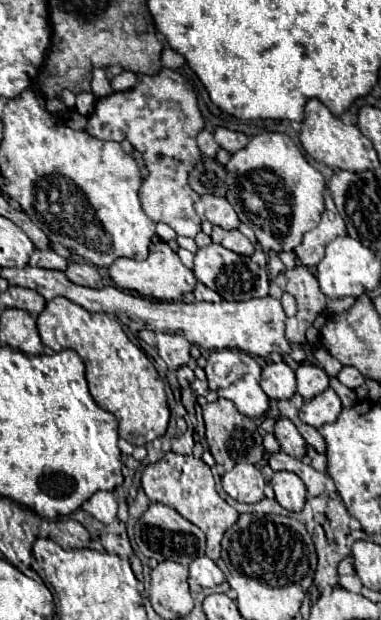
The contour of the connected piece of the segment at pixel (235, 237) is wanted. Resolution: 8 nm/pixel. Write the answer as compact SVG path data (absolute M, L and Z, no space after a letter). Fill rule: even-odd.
M213 226L213 234L211 234L215 244L221 244L223 248L241 254L241 256L251 256L253 254L253 244L239 232L239 230L223 230L219 226Z

